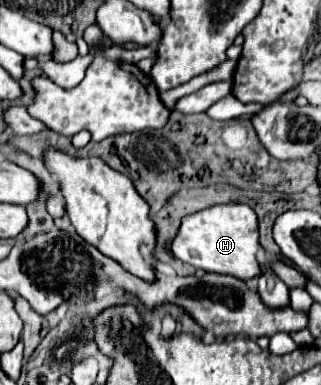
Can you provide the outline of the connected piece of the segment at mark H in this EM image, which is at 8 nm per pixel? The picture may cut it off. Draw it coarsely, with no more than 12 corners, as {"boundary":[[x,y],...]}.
{"boundary":[[248,204],[186,216],[172,252],[244,282],[260,276]]}

